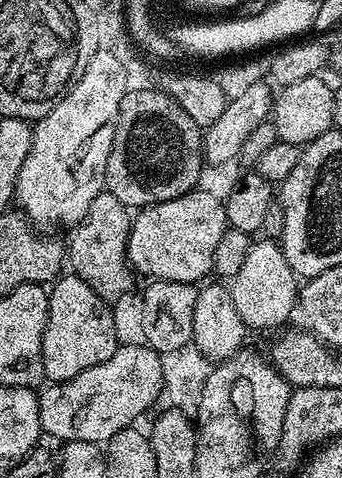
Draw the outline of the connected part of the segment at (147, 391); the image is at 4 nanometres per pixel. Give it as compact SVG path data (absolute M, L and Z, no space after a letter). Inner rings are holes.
M123 343L116 350L116 354L112 354L112 358L108 358L108 362L104 362L100 366L92 366L89 370L76 374L76 378L71 380L65 380L59 384L47 383L41 389L38 397L43 433L47 437L55 436L58 442L79 440L80 442L102 444L110 440L112 434L120 434L120 430L129 428L138 422L138 419L150 407L155 407L159 403L162 390L162 356L153 348L138 344Z

